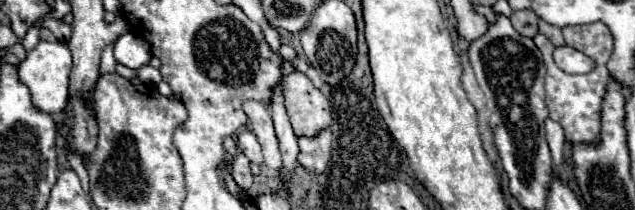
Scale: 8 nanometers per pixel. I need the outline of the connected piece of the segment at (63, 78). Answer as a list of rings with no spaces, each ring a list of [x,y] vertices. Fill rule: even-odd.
[[[39,42],[33,50],[27,52],[25,60],[21,60],[17,66],[19,80],[31,90],[31,102],[35,110],[47,114],[57,114],[65,110],[69,98],[69,72],[71,52],[65,42]]]

